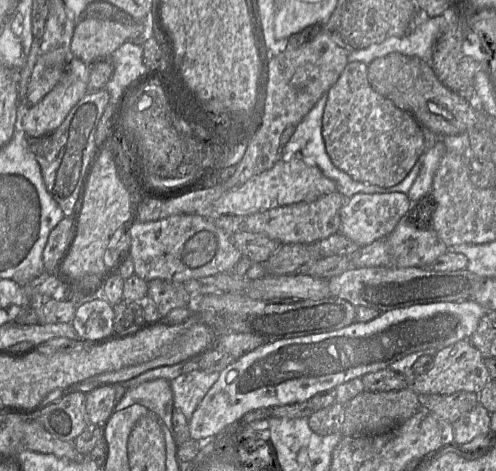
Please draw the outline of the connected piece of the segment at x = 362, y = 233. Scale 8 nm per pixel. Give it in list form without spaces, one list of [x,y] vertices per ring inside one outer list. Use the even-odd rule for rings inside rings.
[[[358,193],[348,198],[340,211],[341,225],[339,233],[352,240],[360,247],[375,240],[386,238],[407,215],[413,202],[405,193]]]

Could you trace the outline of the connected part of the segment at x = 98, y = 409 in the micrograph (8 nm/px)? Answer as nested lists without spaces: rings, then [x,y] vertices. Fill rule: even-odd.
[[[116,386],[102,387],[86,393],[86,413],[89,423],[104,426],[125,392],[124,386]]]

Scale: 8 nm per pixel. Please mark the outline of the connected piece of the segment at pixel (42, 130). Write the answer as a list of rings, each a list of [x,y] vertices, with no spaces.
[[[70,57],[57,85],[23,114],[21,126],[27,137],[40,137],[56,130],[70,110],[88,93],[89,65]]]

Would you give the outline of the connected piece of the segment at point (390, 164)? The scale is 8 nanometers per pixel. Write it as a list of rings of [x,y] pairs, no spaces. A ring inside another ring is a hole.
[[[349,62],[327,92],[322,135],[327,154],[338,169],[355,181],[383,188],[399,184],[425,152],[421,125],[372,89],[367,65],[362,62]]]

